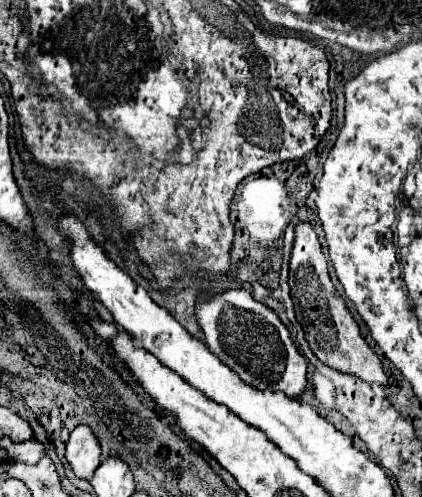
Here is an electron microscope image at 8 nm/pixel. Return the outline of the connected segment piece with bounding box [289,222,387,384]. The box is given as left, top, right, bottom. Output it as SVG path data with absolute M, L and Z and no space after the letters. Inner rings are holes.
M299 222L295 226L295 240L293 240L291 262L289 262L289 288L291 288L291 298L295 304L297 322L305 330L305 340L309 342L309 348L315 352L315 356L323 364L339 372L359 376L361 380L367 380L367 382L377 382L377 384L387 382L381 360L363 340L357 322L353 320L351 312L347 310L343 298L337 294L329 278L327 260L321 252L319 238L309 222Z

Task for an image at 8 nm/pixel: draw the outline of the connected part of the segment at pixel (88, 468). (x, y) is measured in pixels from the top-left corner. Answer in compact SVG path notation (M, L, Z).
M77 426L65 448L65 458L77 478L91 480L95 468L101 464L101 446L89 426Z

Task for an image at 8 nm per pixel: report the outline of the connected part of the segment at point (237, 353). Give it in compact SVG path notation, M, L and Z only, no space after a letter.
M245 288L221 294L201 290L197 298L195 316L205 334L205 344L223 364L257 390L279 390L287 398L301 398L307 390L307 360L297 350L287 326L269 306L257 302Z

